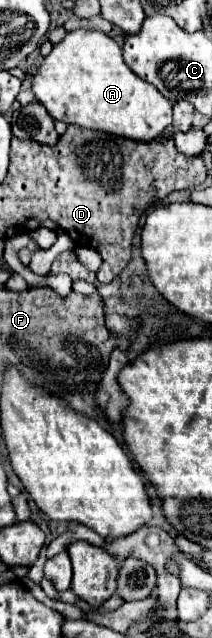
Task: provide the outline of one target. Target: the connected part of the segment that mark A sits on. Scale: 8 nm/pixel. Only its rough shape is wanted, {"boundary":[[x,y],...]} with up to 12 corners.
{"boundary":[[76,29],[32,77],[66,125],[150,141],[172,103],[102,31]]}

